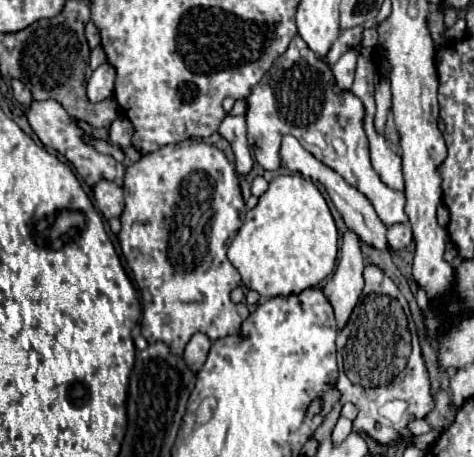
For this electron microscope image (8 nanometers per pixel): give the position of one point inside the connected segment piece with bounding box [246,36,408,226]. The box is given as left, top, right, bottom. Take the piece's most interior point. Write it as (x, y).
(299, 91)

